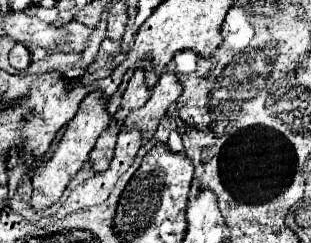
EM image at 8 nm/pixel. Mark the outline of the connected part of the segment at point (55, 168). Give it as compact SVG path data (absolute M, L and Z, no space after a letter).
M94 91L94 93L84 97L76 117L66 125L66 131L64 131L64 135L62 135L62 139L58 143L58 149L52 153L52 157L44 165L40 165L38 169L32 169L32 183L34 183L32 207L36 211L48 209L50 205L54 205L60 199L60 195L64 193L68 181L80 171L82 163L88 159L88 153L92 151L92 147L98 141L100 133L108 127L110 119L112 117L110 117L110 113L106 109L106 101L102 99L100 91Z

